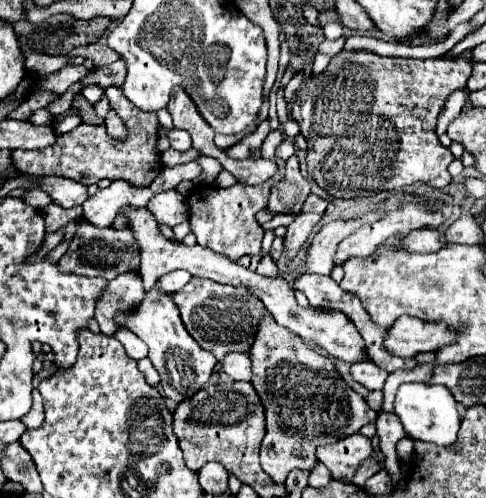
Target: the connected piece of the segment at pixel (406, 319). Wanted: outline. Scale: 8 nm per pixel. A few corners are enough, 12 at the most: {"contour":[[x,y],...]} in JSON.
{"contour":[[401,316],[385,334],[385,348],[413,358],[435,352],[455,336],[443,322]]}

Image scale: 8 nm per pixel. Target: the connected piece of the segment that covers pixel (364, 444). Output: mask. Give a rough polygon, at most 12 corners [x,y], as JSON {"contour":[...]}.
{"contour":[[363,434],[317,450],[333,478],[351,482],[357,466],[371,454]]}

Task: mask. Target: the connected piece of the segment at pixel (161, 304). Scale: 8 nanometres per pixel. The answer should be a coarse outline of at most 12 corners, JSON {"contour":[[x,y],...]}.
{"contour":[[157,282],[115,322],[149,346],[165,398],[179,404],[217,358],[189,336]]}

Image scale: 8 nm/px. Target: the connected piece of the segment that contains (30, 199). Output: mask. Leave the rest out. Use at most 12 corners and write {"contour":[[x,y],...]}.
{"contour":[[31,188],[23,198],[27,204],[43,210],[51,196],[41,188]]}

